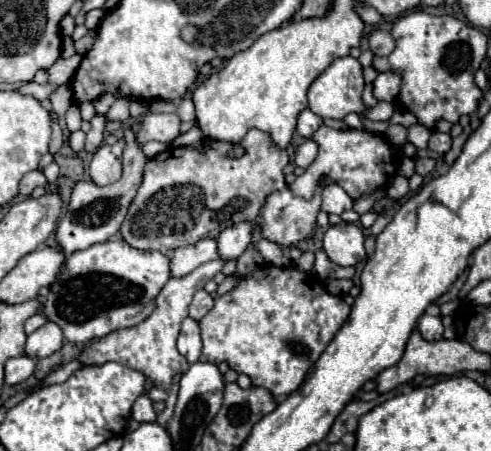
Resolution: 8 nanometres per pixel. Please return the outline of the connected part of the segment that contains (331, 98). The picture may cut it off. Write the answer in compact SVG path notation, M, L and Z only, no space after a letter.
M346 55L336 59L308 89L308 103L310 111L320 115L322 119L344 119L348 113L364 113L372 121L388 121L394 113L392 103L378 103L374 109L366 109L362 103L364 91L364 77L358 59Z

